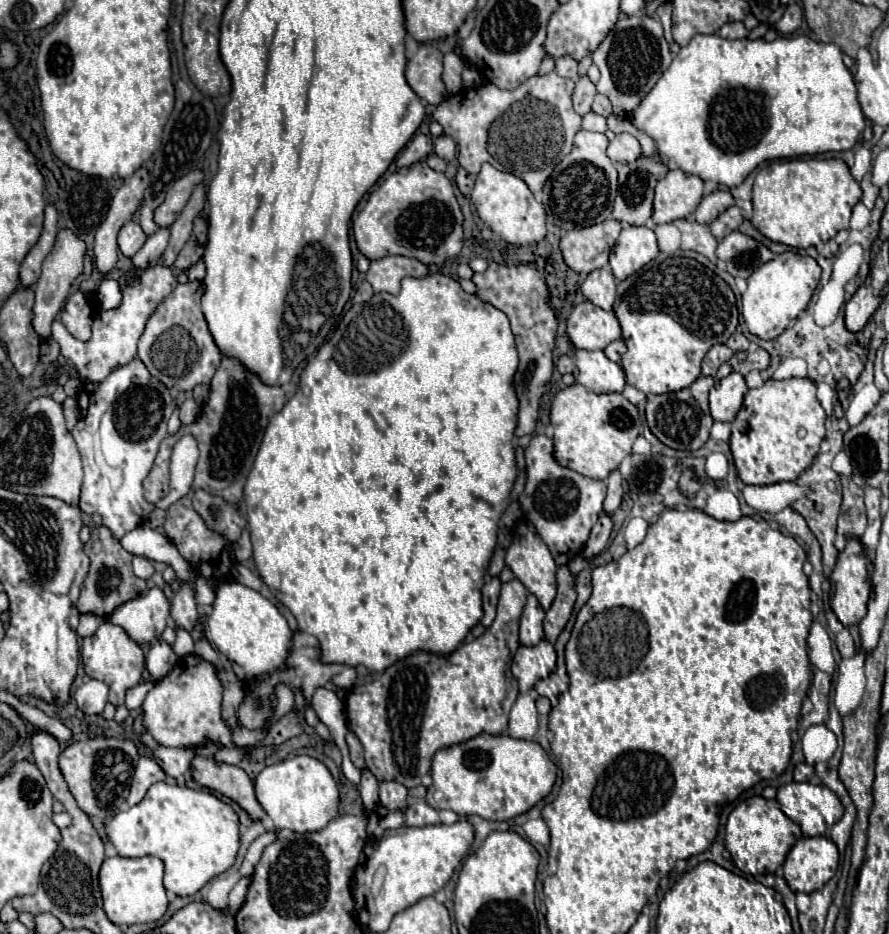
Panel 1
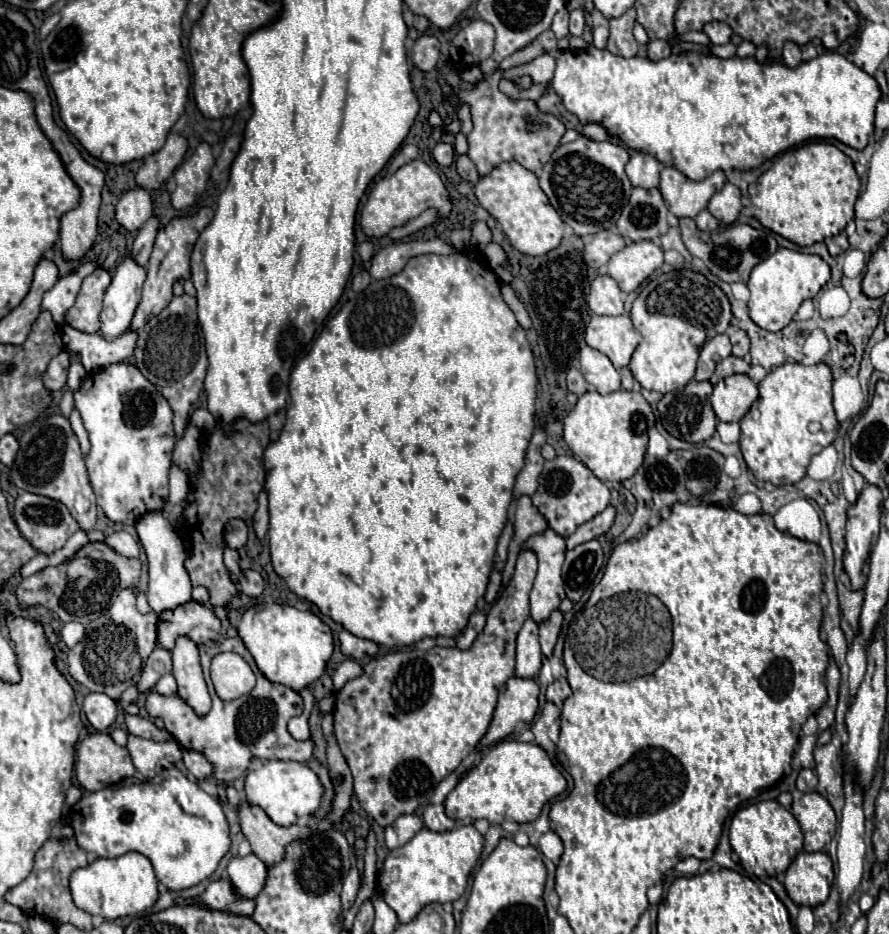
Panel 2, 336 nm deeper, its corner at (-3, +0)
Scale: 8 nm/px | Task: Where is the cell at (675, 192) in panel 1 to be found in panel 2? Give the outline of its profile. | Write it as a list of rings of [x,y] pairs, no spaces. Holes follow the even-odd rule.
[[[672,167],[660,171],[660,193],[668,205],[668,211],[678,219],[694,219],[710,201],[710,197],[724,187],[724,173],[716,171],[704,181],[690,181]]]

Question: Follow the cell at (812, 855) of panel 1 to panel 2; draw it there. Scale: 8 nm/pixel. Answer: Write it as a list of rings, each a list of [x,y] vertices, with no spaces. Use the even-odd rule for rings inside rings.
[[[800,851],[786,869],[784,887],[796,905],[816,907],[828,899],[832,881],[832,861],[824,851]]]

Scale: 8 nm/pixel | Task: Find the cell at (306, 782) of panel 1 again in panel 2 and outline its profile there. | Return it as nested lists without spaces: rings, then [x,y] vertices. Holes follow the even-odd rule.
[[[280,759],[264,761],[258,767],[252,767],[246,775],[244,789],[250,803],[262,807],[276,825],[284,825],[284,827],[294,825],[298,817],[312,815],[320,807],[320,801],[324,797],[324,785],[306,763],[280,761]]]

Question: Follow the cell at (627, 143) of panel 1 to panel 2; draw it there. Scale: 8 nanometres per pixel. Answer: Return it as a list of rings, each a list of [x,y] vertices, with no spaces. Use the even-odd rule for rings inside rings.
[[[630,149],[630,159],[626,165],[626,175],[634,187],[658,187],[658,173],[660,173],[660,161],[652,157],[646,151]]]

